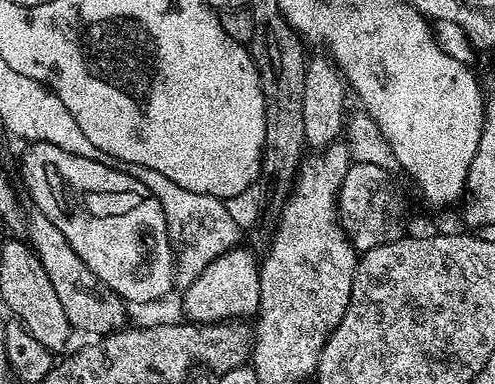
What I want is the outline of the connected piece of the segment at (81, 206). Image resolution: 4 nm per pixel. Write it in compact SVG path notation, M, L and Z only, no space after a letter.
M35 141L27 144L25 148L26 154L22 157L22 181L26 184L26 189L30 192L31 199L34 200L35 206L33 208L37 210L37 212L44 214L48 219L52 219L52 223L56 223L56 227L60 227L60 235L64 235L64 239L68 239L72 251L76 251L76 255L80 255L80 259L84 259L86 266L88 266L107 287L112 291L116 291L116 295L120 295L123 301L127 303L133 303L133 301L135 301L138 305L146 305L149 301L158 301L170 288L175 288L176 250L174 243L170 240L170 232L168 231L168 223L166 222L164 211L162 210L162 204L158 202L156 195L148 187L144 187L144 183L140 183L131 173L123 171L113 164L107 163L106 161L84 159L80 155L64 151L52 143Z

